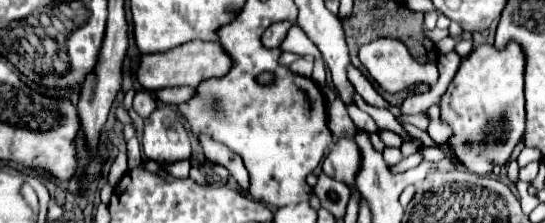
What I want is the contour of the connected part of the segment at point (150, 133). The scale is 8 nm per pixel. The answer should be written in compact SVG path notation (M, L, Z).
M160 105L146 121L144 121L144 135L142 135L142 149L148 159L156 159L158 163L174 161L174 159L188 159L190 157L190 133L184 125L182 115L172 105Z

